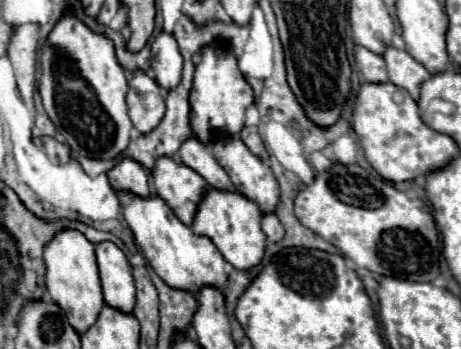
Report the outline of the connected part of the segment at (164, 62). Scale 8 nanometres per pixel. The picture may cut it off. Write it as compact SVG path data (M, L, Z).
M161 32L151 44L151 74L155 82L165 90L173 90L181 82L181 68L183 58L175 38Z

